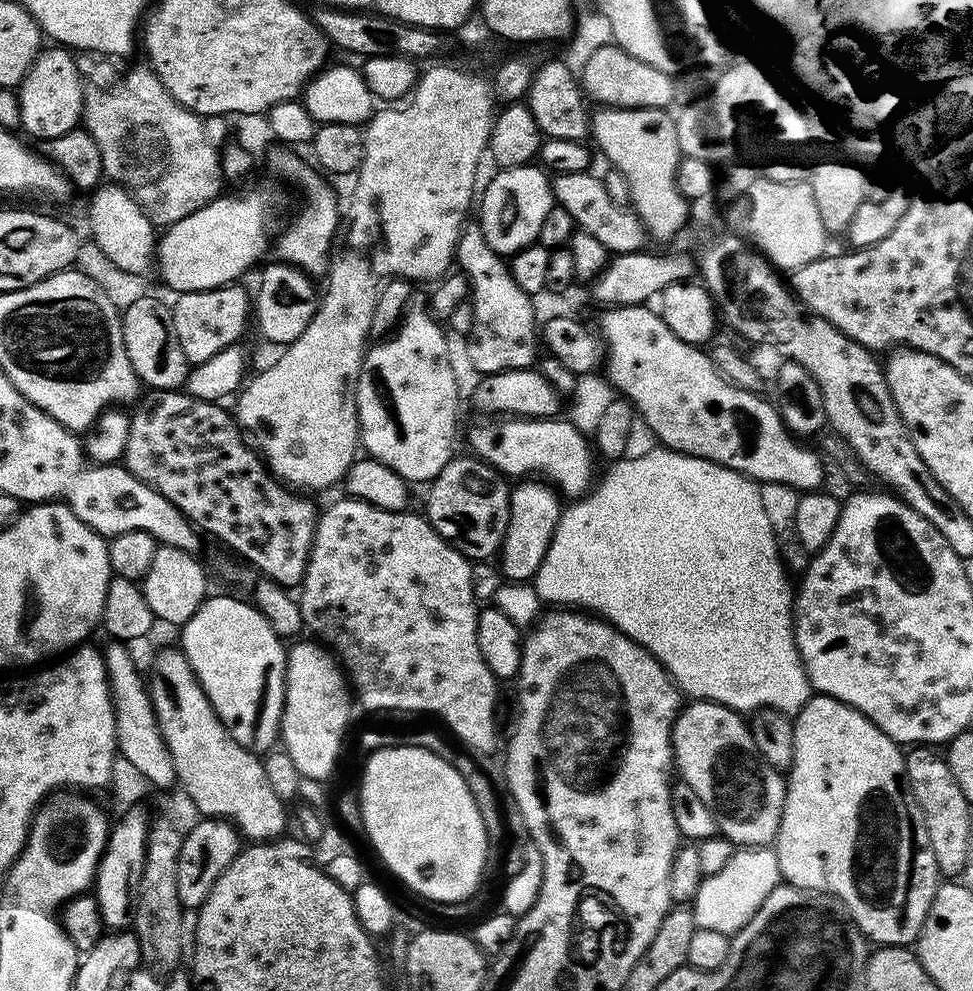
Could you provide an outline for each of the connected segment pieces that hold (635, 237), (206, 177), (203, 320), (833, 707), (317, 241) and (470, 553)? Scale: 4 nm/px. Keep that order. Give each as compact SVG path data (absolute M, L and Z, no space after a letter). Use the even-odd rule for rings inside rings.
M587 171L559 174L551 181L555 203L572 215L583 231L593 235L608 254L639 253L645 246L646 233L631 211L616 208L617 201L608 192L607 183Z
M81 51L76 56L76 65L78 66L78 74L80 81L84 87L84 115L82 117L83 127L94 138L94 142L98 142L98 154L102 154L102 166L104 167L104 176L113 184L118 184L131 194L133 198L143 207L148 221L154 226L167 226L178 222L182 218L190 218L190 214L194 214L198 210L202 210L202 206L206 206L211 200L221 195L222 175L220 169L221 153L218 148L211 144L210 138L207 137L204 129L204 120L191 112L186 106L182 106L174 99L166 90L166 86L162 86L162 82L156 77L156 73L151 67L144 68L123 68L123 63L113 62L109 57L99 55L94 52Z
M233 282L225 284L223 288L211 288L210 290L198 290L197 292L182 292L175 297L176 304L171 305L172 317L174 318L174 334L178 334L178 343L182 346L182 354L186 354L189 365L201 364L218 350L226 350L232 344L237 343L244 332L244 327L250 320L250 292L243 288L243 283Z
M813 695L801 712L795 713L794 723L794 758L786 776L786 791L782 818L776 831L774 854L778 858L778 870L783 883L792 884L795 888L804 888L808 892L825 892L834 896L843 904L848 916L860 928L863 934L876 946L908 946L919 937L922 926L926 922L926 914L932 905L942 877L934 862L934 850L930 850L930 834L926 834L926 822L916 805L916 799L908 788L908 779L904 776L905 753L901 745L895 744L874 722L870 722L858 710L846 706L829 696Z
M272 146L267 149L268 168L280 180L289 180L304 195L304 205L296 212L296 217L284 228L280 237L275 237L274 252L286 264L301 268L307 276L323 277L330 267L334 251L334 241L342 224L342 208L336 205L336 192L327 184L329 181L307 159L295 156L288 146Z
M453 455L450 463L442 466L442 470L427 485L428 512L426 511L426 519L442 539L453 544L461 554L468 557L469 561L488 560L491 556L493 559L499 553L504 542L504 535L508 529L510 484L501 473L485 464L483 460L475 455L460 455Z

